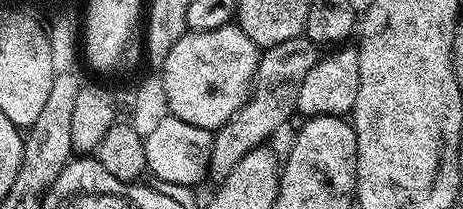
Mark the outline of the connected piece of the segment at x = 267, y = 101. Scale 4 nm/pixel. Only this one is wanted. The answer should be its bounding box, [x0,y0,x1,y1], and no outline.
[208,35,319,183]

